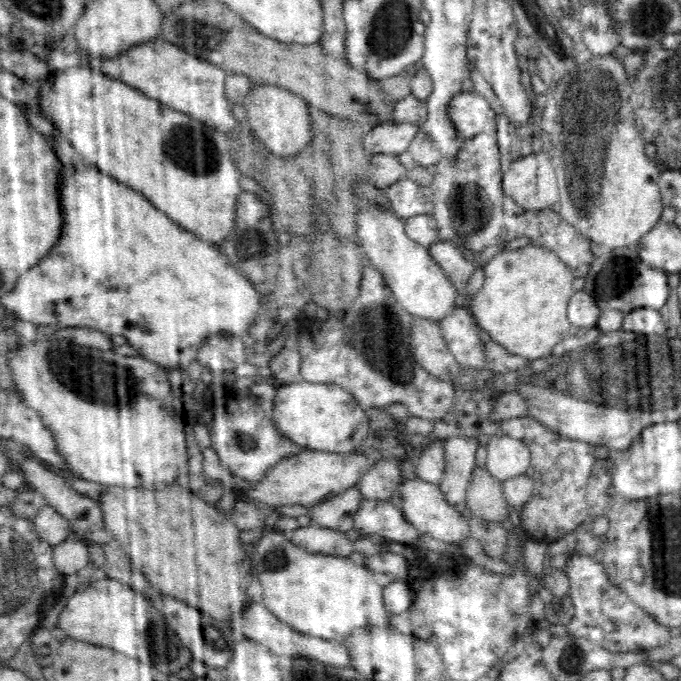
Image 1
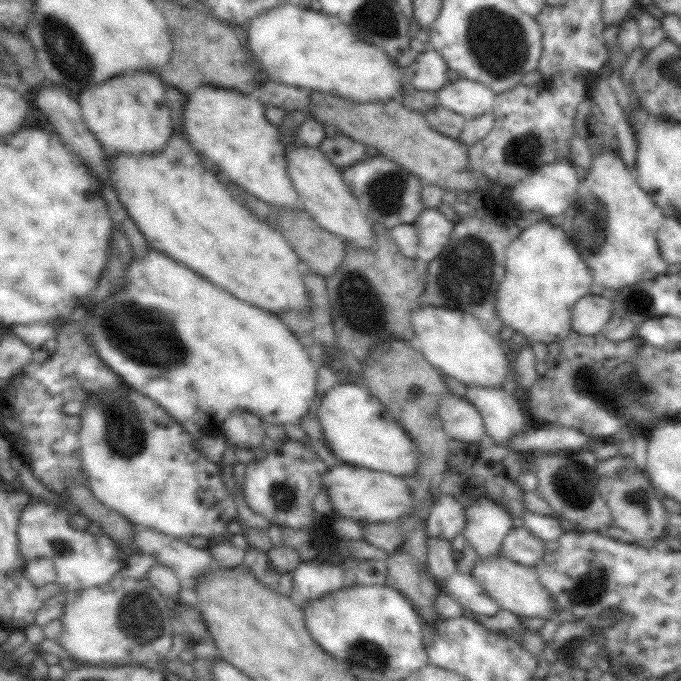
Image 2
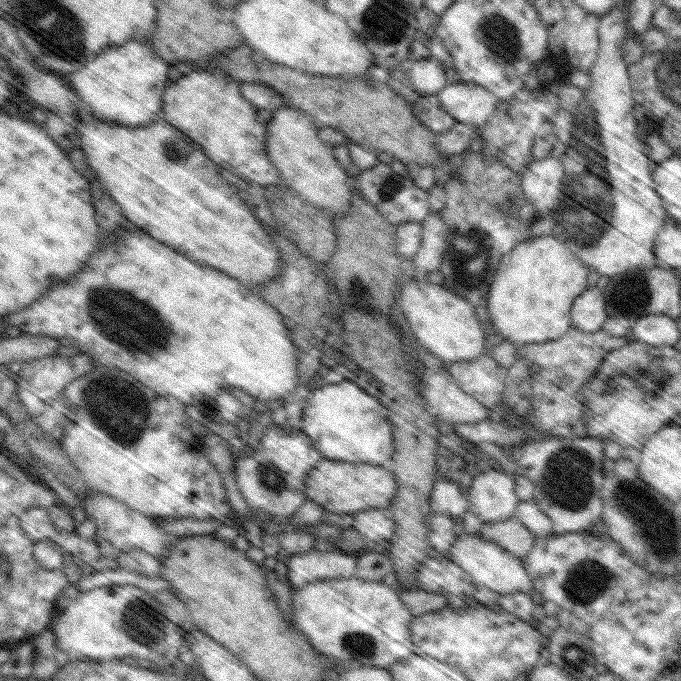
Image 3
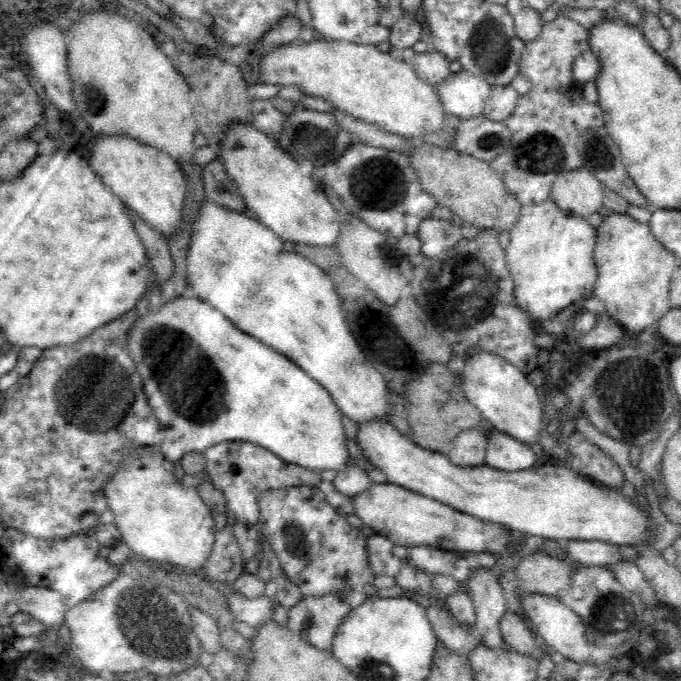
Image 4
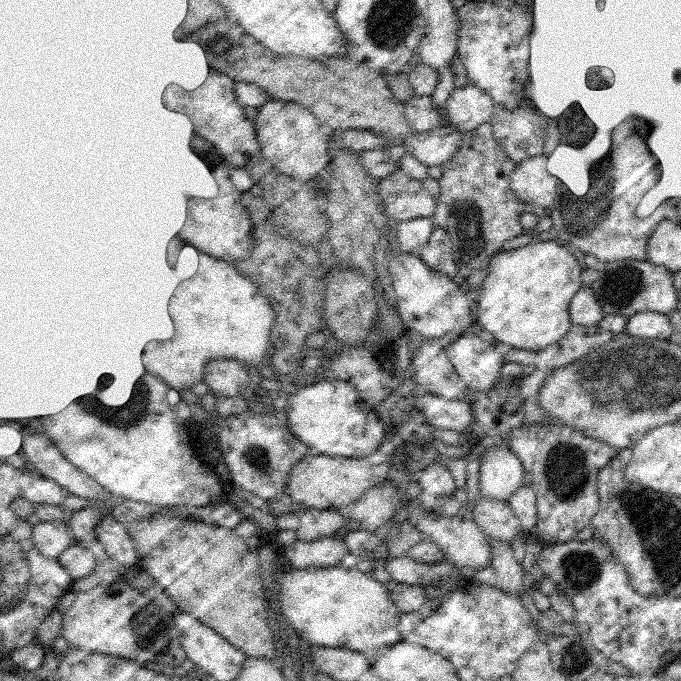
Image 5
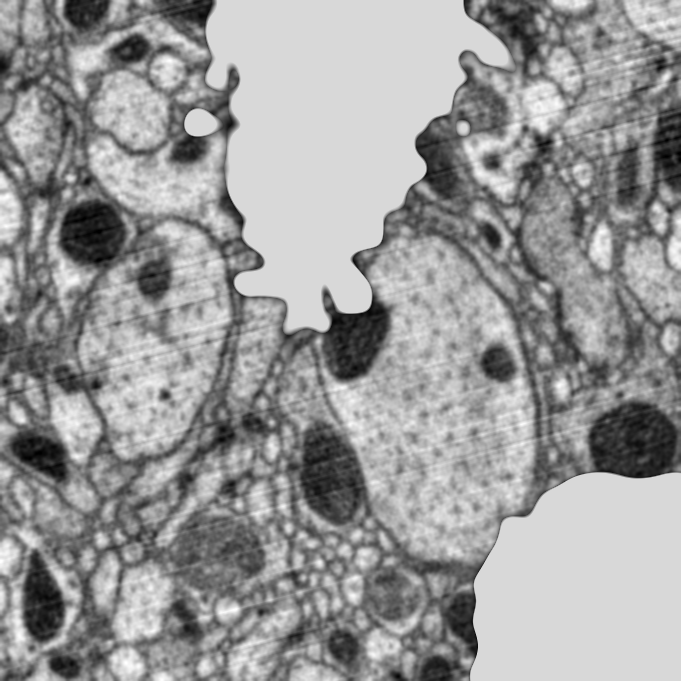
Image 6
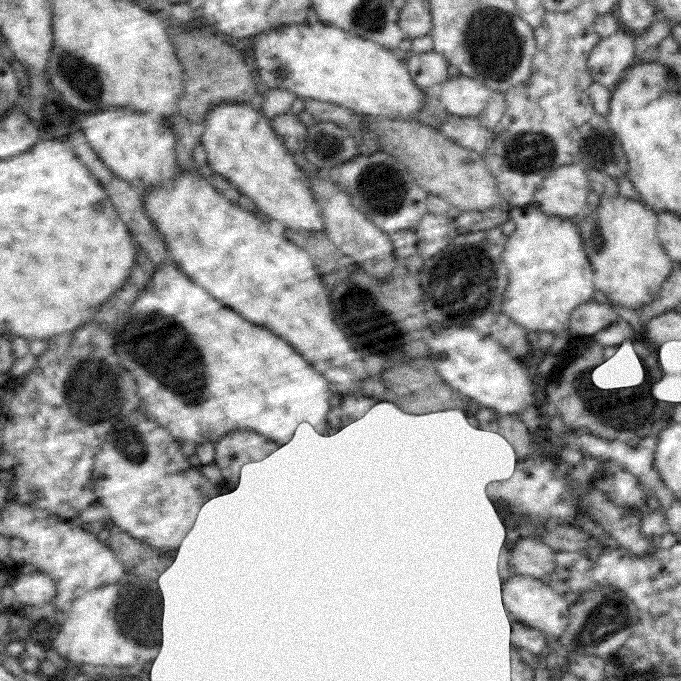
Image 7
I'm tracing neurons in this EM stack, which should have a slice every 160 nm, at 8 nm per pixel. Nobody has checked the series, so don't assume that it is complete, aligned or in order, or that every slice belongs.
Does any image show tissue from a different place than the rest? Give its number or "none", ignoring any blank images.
6

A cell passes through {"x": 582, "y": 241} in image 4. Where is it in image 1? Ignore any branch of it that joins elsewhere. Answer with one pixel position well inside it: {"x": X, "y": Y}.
{"x": 524, "y": 304}

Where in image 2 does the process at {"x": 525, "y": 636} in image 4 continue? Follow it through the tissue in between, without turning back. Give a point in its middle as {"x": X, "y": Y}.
{"x": 464, "y": 589}

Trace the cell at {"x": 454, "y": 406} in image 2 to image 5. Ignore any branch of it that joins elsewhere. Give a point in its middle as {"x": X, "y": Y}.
{"x": 434, "y": 374}

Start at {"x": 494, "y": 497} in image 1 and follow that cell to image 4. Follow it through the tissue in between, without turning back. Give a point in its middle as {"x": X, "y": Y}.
{"x": 540, "y": 574}

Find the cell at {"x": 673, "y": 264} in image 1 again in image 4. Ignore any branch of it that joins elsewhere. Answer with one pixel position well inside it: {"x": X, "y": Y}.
{"x": 680, "y": 233}

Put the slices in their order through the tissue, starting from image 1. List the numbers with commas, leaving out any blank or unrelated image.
1, 5, 3, 2, 7, 4

